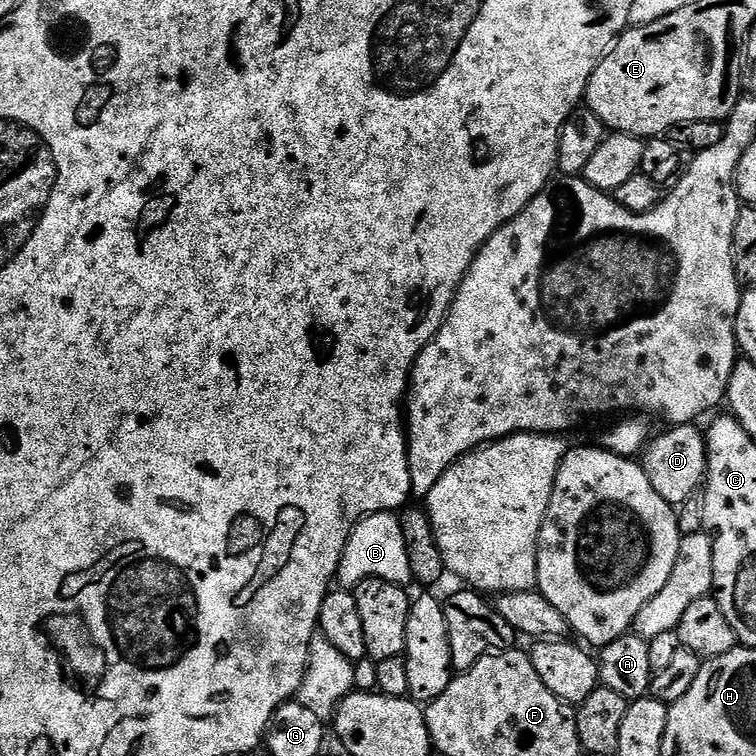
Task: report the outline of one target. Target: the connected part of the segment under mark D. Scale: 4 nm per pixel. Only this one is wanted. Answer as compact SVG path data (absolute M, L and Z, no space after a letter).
M695 423L665 427L661 436L653 435L649 439L638 460L646 478L650 478L650 486L673 506L693 499L701 491L708 474L708 442L705 433L696 427Z

